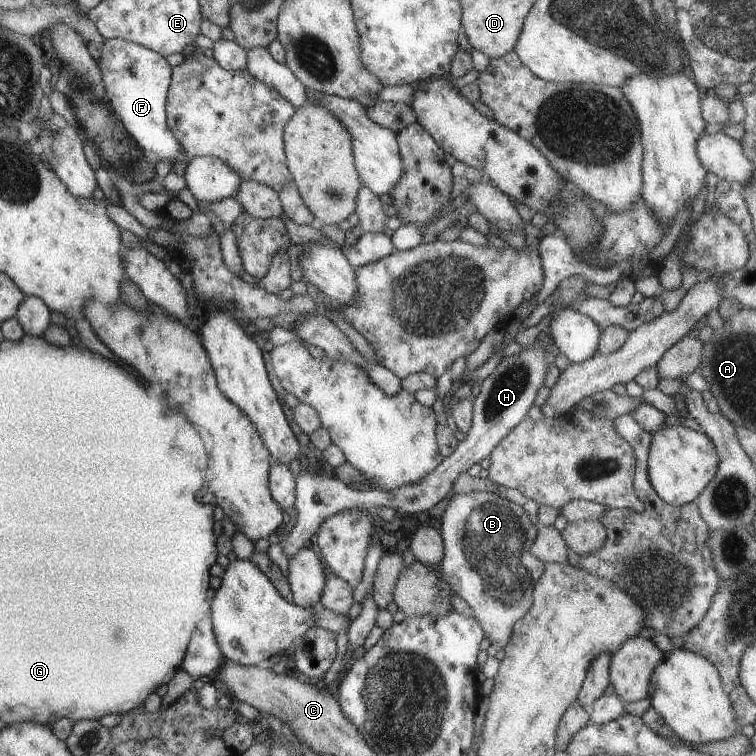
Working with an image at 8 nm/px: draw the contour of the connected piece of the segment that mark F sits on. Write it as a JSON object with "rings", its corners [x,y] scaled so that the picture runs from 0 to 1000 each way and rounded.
{"rings":[[[164,50],[139,52],[132,66],[135,74],[127,79],[127,85],[132,90],[140,127],[153,156],[164,164],[167,175],[188,200],[194,201],[206,214],[235,214],[245,198],[233,185],[230,175],[222,169],[220,134],[229,90],[220,75]]]}

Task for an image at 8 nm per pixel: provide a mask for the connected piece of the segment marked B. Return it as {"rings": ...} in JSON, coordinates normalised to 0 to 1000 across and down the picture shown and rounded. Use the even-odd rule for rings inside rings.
{"rings":[[[648,651],[599,653],[587,677],[582,679],[582,696],[587,735],[582,749],[577,751],[579,762],[590,767],[595,778],[619,798],[649,852],[659,857],[667,856],[677,841],[683,821],[701,807],[706,774],[721,754],[721,746],[704,735],[702,730],[712,698],[690,669]]]}

